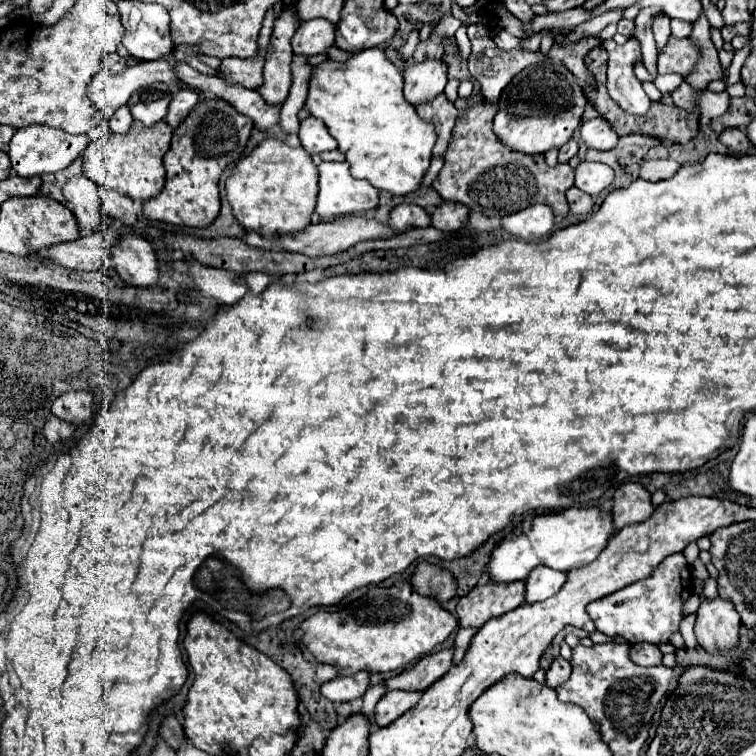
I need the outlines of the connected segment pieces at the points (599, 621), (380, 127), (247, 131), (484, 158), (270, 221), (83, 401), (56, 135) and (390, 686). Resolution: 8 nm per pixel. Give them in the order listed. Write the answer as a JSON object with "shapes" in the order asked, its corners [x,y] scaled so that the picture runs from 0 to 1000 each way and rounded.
{"shapes":[[[[888,733],[882,735],[858,765],[832,772],[795,794],[787,794],[776,802],[776,810],[792,836],[800,841],[821,841],[832,852],[843,849],[882,849],[890,836],[898,833],[901,802],[914,788],[914,757],[906,735]]],[[[496,61],[467,71],[454,87],[443,82],[427,82],[417,87],[409,111],[409,127],[403,143],[411,153],[430,161],[438,180],[448,188],[448,198],[464,217],[464,233],[491,241],[499,251],[512,251],[522,259],[536,259],[557,246],[557,238],[567,222],[570,201],[575,193],[575,167],[557,159],[549,143],[533,127],[533,95],[515,82],[509,66]]],[[[279,130],[263,135],[250,153],[229,172],[229,185],[224,201],[216,206],[218,220],[218,246],[210,259],[189,267],[189,283],[200,291],[213,291],[224,296],[271,302],[276,299],[290,278],[290,235],[303,214],[319,209],[321,196],[332,180],[335,159],[313,146],[295,130]]],[[[631,135],[604,156],[589,201],[589,217],[573,238],[573,249],[586,265],[610,267],[642,286],[673,286],[710,267],[729,272],[734,283],[753,283],[747,254],[758,246],[761,225],[753,217],[724,220],[718,204],[700,206],[673,198],[652,175],[655,151],[657,138]]],[[[351,183],[329,206],[311,217],[298,249],[300,265],[308,272],[308,283],[319,299],[358,315],[364,310],[390,310],[411,296],[422,251],[419,241],[419,220],[401,193],[385,196],[374,185]]],[[[112,516],[102,519],[86,519],[78,526],[70,529],[67,545],[89,558],[112,558],[126,550],[123,540],[123,524]]],[[[38,164],[33,169],[25,169],[17,177],[12,209],[15,209],[17,225],[25,233],[41,235],[41,233],[54,233],[54,230],[86,225],[102,206],[110,204],[115,190],[118,190],[115,177],[89,177],[86,172],[75,172],[75,169],[67,169],[60,164]]],[[[599,857],[586,860],[554,873],[546,884],[509,899],[512,913],[538,913],[538,915],[560,915],[573,902],[578,902],[597,884]]]]}

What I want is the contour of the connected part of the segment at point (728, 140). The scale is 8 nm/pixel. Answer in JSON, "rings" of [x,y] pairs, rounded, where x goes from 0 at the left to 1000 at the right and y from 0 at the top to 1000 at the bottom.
{"rings":[[[959,169],[959,172],[954,175],[951,185],[954,185],[954,188],[956,188],[967,201],[978,201],[978,204],[988,201],[991,193],[993,193],[988,177],[980,175],[978,169]]]}

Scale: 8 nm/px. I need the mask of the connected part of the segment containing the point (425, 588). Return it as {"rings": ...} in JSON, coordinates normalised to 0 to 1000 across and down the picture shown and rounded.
{"rings":[[[554,743],[549,759],[544,762],[544,772],[554,786],[575,791],[578,796],[594,796],[604,786],[602,762],[567,743]]]}

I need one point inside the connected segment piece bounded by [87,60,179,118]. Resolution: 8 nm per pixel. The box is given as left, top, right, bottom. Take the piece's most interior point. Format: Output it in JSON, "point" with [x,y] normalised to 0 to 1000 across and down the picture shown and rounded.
{"point":[143,120]}

